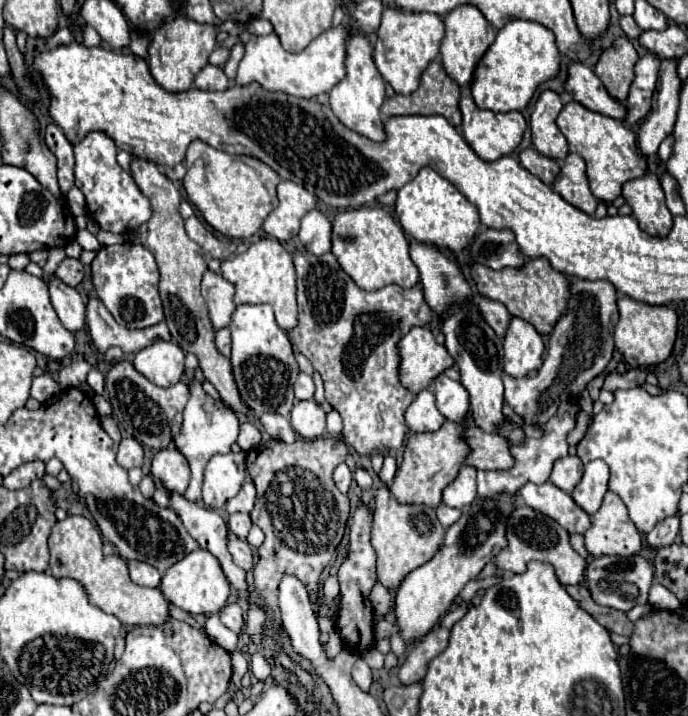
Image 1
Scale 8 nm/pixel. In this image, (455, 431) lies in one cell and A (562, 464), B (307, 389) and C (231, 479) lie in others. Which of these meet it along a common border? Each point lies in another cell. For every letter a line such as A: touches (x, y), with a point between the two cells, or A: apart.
A: apart
B: apart
C: apart

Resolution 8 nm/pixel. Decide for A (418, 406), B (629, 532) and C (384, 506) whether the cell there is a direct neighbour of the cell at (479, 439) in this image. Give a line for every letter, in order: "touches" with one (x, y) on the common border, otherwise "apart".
A: apart
B: apart
C: apart

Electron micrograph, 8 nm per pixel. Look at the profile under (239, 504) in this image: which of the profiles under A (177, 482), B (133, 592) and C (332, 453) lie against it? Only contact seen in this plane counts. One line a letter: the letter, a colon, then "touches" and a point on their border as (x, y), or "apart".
A: apart
B: apart
C: touches (255, 493)

